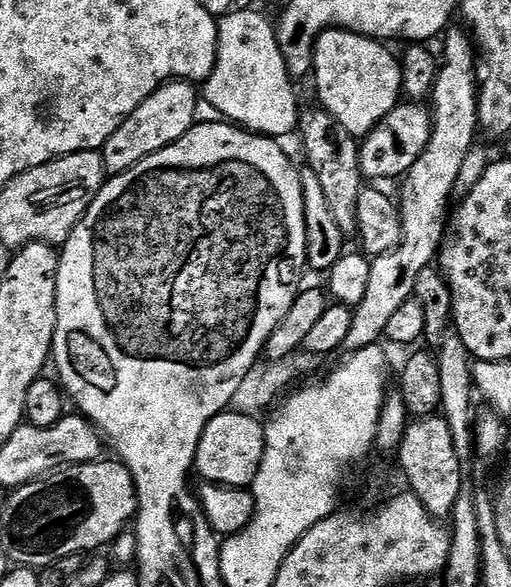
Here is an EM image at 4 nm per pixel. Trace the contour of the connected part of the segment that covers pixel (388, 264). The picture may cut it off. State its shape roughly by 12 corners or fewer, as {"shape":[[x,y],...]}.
{"shape":[[443,35],[432,135],[398,197],[402,240],[371,259],[343,345],[377,345],[437,261],[478,142],[478,51]]}

